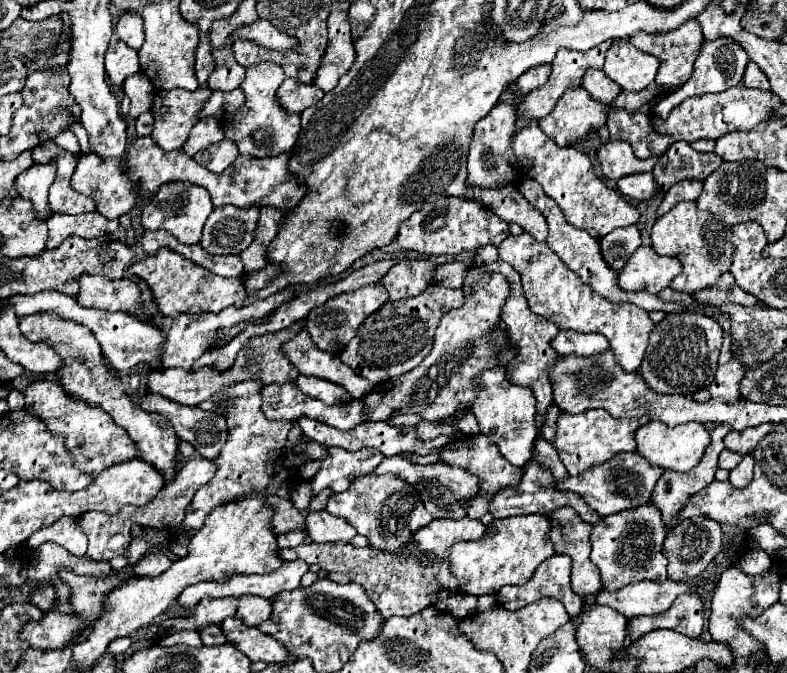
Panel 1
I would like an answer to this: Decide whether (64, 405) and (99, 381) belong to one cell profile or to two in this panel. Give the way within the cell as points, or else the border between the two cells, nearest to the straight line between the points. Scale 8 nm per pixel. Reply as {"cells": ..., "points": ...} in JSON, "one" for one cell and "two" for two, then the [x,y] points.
{"cells":"two","points":[[58,382],[61,388],[68,395],[71,395],[71,398],[79,399],[89,406],[96,406],[101,410],[105,410],[114,420]]}

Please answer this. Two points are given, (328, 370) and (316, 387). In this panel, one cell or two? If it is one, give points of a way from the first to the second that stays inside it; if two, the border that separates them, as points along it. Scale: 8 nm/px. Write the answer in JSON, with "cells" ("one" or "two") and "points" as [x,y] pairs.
{"cells":"two","points":[[300,375],[314,376],[335,383],[336,385],[340,386],[340,389],[345,389],[354,399]]}

